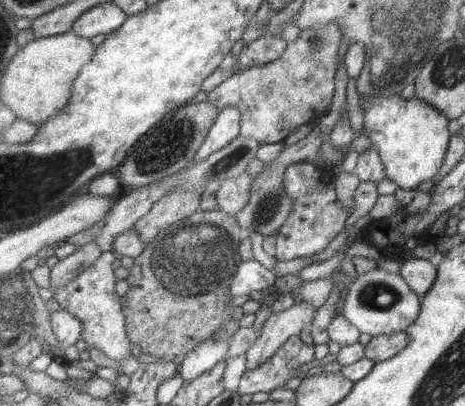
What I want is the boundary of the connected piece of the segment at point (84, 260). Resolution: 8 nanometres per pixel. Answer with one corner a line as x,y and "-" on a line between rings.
90,242
83,246
77,246
73,254
59,260
50,269
51,291
55,293
58,289
70,285
78,275
104,254
104,249
100,249
98,243

